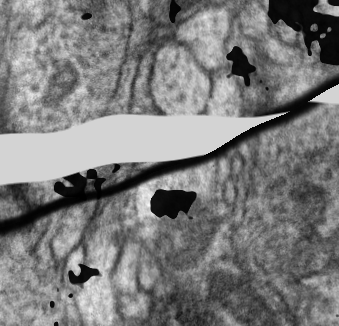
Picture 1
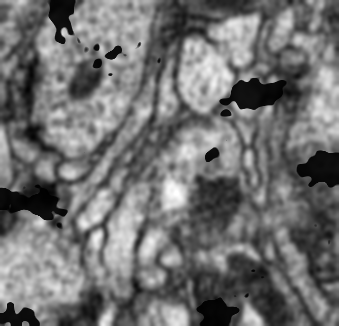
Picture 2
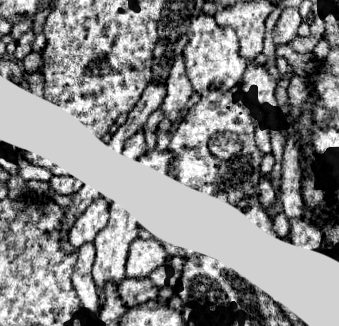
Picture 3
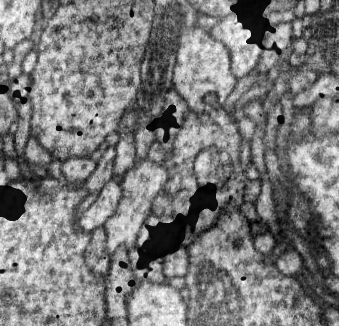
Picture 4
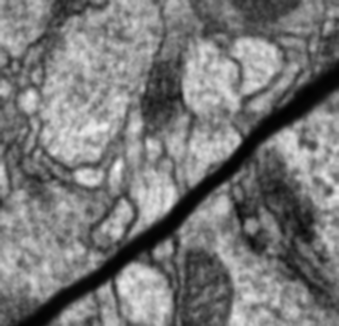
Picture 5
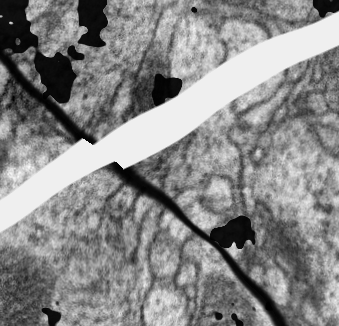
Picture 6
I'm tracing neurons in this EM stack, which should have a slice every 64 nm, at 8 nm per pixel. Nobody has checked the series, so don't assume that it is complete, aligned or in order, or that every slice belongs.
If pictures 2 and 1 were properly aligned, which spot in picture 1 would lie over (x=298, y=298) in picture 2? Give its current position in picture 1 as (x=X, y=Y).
(x=278, y=297)

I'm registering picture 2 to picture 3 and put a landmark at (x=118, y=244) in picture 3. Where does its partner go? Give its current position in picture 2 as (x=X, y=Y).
(x=129, y=225)

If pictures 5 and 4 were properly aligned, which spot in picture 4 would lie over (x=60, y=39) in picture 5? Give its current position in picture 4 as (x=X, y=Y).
(x=54, y=30)

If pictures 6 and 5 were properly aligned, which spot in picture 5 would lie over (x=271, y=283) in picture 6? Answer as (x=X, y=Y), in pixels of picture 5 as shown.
(x=264, y=228)

